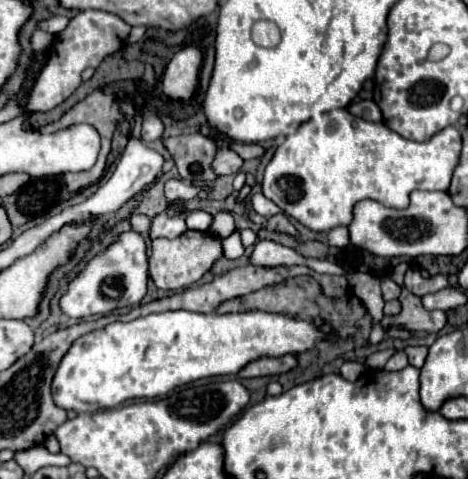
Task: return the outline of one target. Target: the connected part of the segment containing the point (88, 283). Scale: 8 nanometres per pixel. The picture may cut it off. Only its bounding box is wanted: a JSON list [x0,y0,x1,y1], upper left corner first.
[60,232,148,318]

